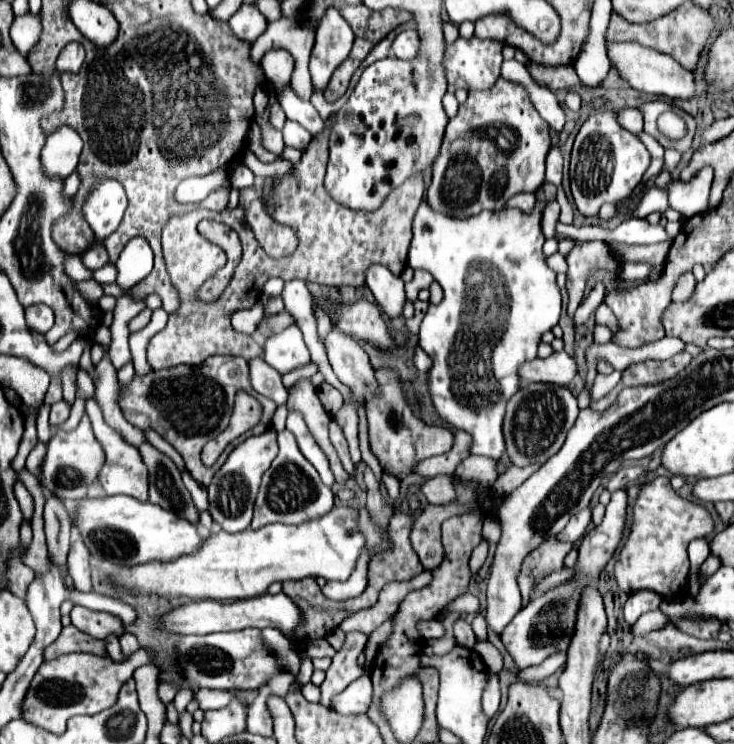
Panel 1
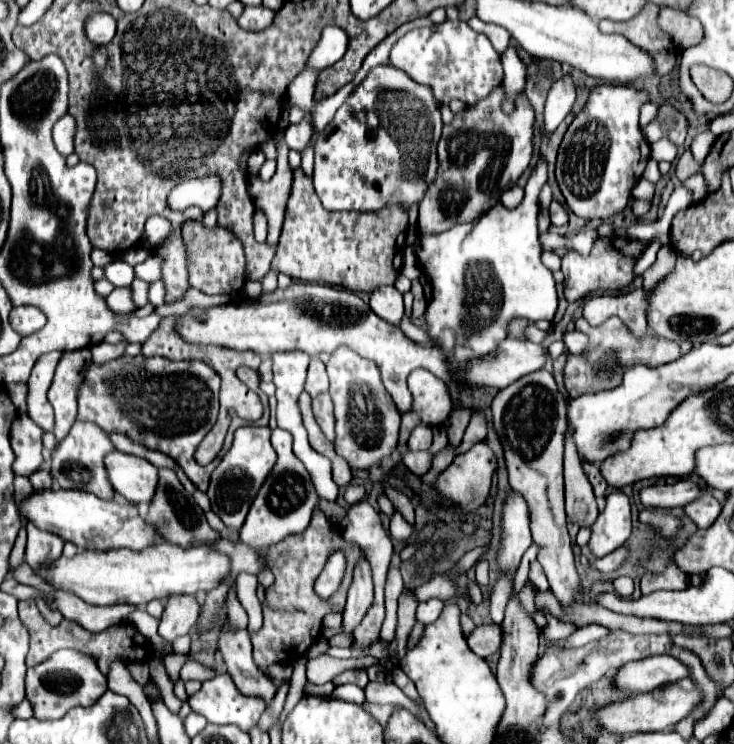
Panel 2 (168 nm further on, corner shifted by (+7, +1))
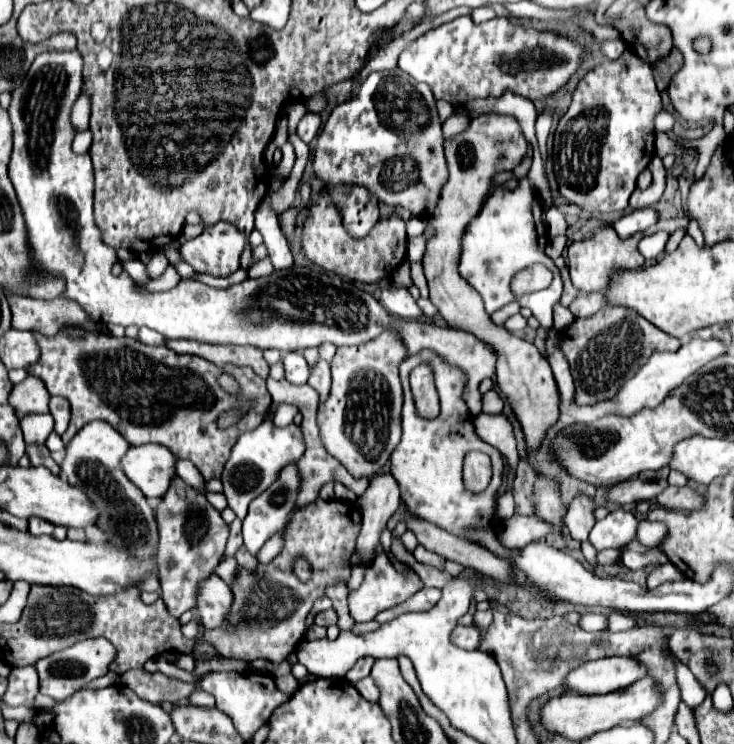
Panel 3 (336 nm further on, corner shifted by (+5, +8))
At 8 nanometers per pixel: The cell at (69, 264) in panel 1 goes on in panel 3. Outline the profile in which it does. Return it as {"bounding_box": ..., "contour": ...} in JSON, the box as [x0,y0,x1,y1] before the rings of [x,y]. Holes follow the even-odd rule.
{"bounding_box":[122,260,146,282],"contour":[[[132,260],[132,262],[122,262],[124,270],[132,274],[132,278],[140,278],[142,282],[146,282],[146,272],[144,272],[144,264],[140,264],[138,260]]]}

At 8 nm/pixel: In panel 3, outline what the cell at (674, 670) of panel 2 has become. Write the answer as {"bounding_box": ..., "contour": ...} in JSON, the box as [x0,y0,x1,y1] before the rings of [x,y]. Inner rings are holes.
{"bounding_box":[566,656,648,694],"contour":[[[612,656],[612,658],[584,662],[582,666],[578,666],[578,670],[570,672],[570,678],[566,678],[566,686],[578,694],[608,694],[634,684],[638,678],[644,678],[646,674],[648,674],[648,668],[638,658]]]}

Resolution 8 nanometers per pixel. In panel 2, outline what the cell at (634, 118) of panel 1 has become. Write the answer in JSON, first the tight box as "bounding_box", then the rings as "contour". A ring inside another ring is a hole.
{"bounding_box":[640,103,658,127],"contour":[[[656,103],[642,105],[642,109],[640,109],[640,127],[652,123],[656,117],[658,117],[658,105]]]}

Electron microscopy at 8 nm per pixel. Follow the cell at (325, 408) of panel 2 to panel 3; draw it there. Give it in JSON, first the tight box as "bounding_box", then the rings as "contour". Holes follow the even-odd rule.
{"bounding_box":[308,360,330,402],"contour":[[[318,360],[318,364],[312,368],[308,384],[320,394],[320,402],[326,402],[330,396],[330,364],[326,360]]]}

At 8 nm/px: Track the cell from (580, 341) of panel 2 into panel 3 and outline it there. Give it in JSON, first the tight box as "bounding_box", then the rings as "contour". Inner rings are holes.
{"bounding_box":[554,304,574,332],"contour":[[[560,304],[554,306],[554,328],[558,332],[564,332],[568,326],[572,326],[572,322],[574,322],[574,316],[568,308],[564,308]]]}

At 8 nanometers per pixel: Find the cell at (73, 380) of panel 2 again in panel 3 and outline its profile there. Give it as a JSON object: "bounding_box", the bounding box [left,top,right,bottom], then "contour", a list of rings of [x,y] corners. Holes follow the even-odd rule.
{"bounding_box":[50,396,70,436],"contour":[[[52,396],[50,400],[50,414],[54,416],[56,420],[56,432],[62,436],[68,428],[68,422],[70,422],[70,402],[62,396]]]}

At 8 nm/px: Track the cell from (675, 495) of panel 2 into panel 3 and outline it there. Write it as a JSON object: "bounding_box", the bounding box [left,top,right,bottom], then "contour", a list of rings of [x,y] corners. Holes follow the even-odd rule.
{"bounding_box":[608,476,668,504],"contour":[[[640,476],[630,478],[614,488],[608,488],[608,500],[616,504],[628,504],[628,502],[640,502],[640,500],[652,500],[662,490],[668,488],[668,480],[644,480]]]}

